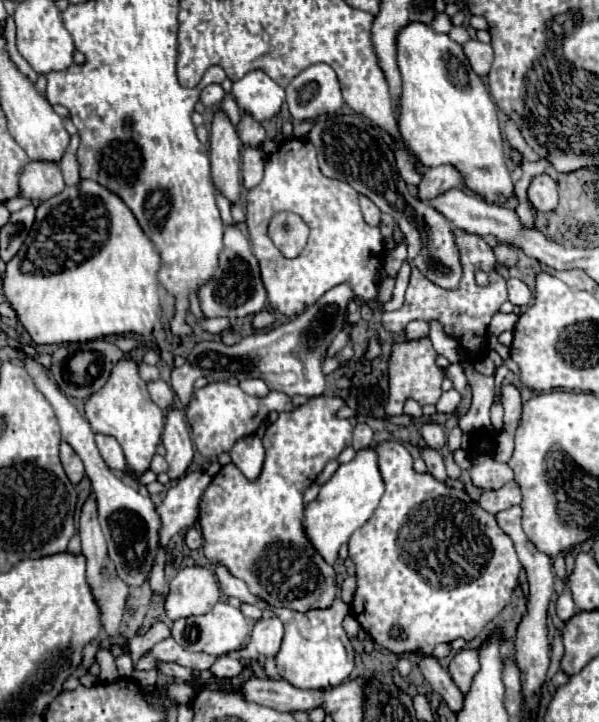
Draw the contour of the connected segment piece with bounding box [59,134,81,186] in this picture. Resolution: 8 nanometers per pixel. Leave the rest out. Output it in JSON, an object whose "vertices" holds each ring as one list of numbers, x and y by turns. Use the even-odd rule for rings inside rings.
{"vertices":[[71,136,71,144,63,156,63,160,59,162,59,168,63,178,65,178,65,184,67,186,77,186,79,184,79,164,77,164,77,158,75,158,75,152,77,152,77,146,79,146,79,136]]}

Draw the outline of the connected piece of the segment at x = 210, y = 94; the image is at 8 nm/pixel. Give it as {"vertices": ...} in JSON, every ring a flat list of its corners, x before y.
{"vertices":[[209,84,201,90,201,102,205,106,215,106,215,104,221,104,225,96,225,90,221,88,221,84]]}

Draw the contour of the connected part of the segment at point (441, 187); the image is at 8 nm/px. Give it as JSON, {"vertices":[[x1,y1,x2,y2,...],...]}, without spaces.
{"vertices":[[451,164,425,168,425,174,419,184,419,198,425,202,429,200,429,196,433,196,433,192,445,192,445,188,461,188,461,184,463,184,463,176]]}

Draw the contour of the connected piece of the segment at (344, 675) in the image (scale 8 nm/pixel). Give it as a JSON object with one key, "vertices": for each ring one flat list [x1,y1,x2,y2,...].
{"vertices":[[337,598,333,606,327,610,309,610,303,614,287,608,271,608,271,612,275,612,285,626,283,644,275,656,275,666,283,680,287,680,289,684,301,690,307,690,307,688,325,690,325,688,339,686,349,678,353,670,355,654,353,654,353,644,341,626,345,614,349,612,347,602]]}

